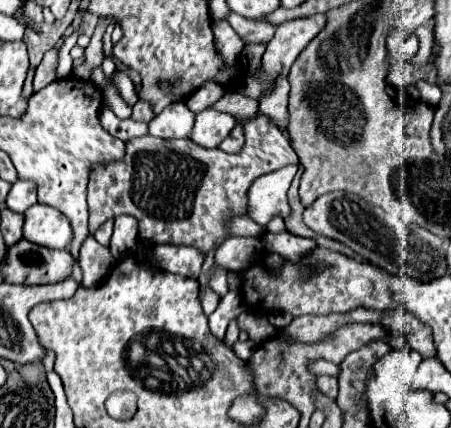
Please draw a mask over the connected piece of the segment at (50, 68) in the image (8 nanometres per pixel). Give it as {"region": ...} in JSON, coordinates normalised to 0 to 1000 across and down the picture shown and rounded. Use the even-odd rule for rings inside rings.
{"region":[[[129,110],[111,114],[111,119],[98,129],[93,147],[80,157],[75,217],[89,213],[89,208],[98,208],[102,199],[111,199],[115,189],[124,189],[124,138],[129,138],[129,119],[133,119]]]}

